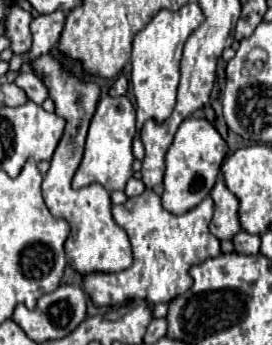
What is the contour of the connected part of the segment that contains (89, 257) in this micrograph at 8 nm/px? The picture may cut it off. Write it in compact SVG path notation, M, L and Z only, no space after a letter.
M45 53L33 61L29 61L35 75L43 81L43 85L49 91L49 99L55 103L55 113L65 119L65 131L63 137L51 157L51 167L47 175L43 177L43 199L47 209L69 223L71 233L65 243L65 253L71 259L71 265L83 275L89 271L123 271L133 263L131 257L131 245L127 233L113 221L111 217L111 197L105 189L73 189L71 179L81 163L85 137L89 129L89 121L93 119L93 113L97 109L97 101L101 95L101 87L93 81L79 79L73 71L67 71L63 63L53 57L51 53Z

